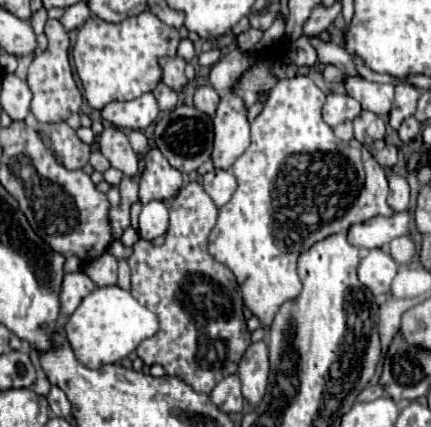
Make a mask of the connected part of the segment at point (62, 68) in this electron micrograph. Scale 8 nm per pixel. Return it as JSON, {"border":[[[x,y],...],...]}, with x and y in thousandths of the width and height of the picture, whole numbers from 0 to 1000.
{"border":[[[111,44],[107,49],[107,87],[111,87],[111,115],[97,129],[84,129],[65,157],[65,204],[74,208],[74,265],[93,288],[135,288],[153,283],[162,265],[186,260],[190,251],[190,222],[176,204],[162,138],[158,138],[158,115],[162,115],[162,87],[158,73],[144,63],[135,44]]]}

